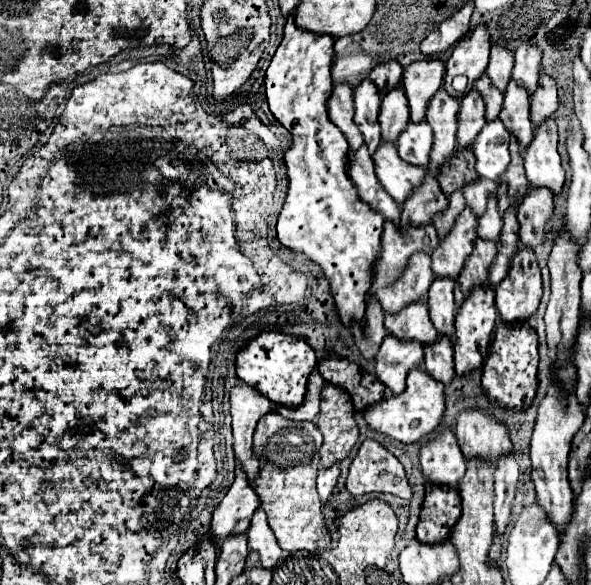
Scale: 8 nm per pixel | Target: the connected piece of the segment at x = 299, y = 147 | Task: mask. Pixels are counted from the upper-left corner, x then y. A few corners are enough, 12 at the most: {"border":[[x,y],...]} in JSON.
{"border":[[289,17],[265,73],[293,137],[277,237],[363,319],[385,219],[327,115],[333,37]]}

